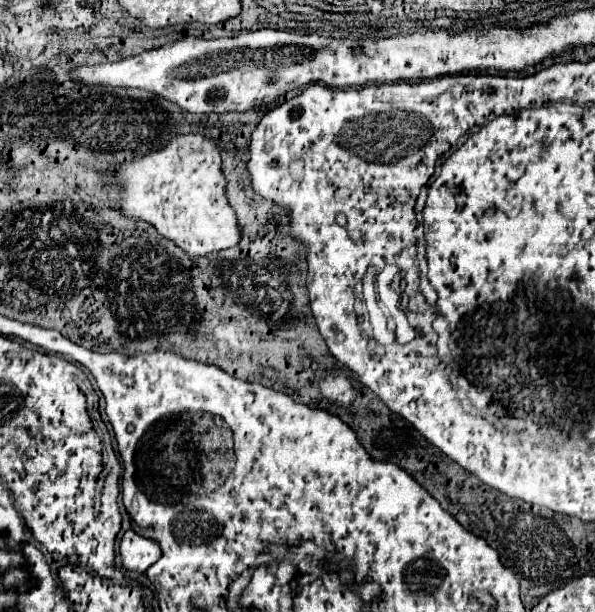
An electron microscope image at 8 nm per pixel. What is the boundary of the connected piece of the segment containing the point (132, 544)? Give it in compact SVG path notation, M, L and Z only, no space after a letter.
M130 529L122 537L120 555L122 555L122 563L128 571L144 573L154 561L158 561L158 557L162 555L162 549L156 541L146 539Z

